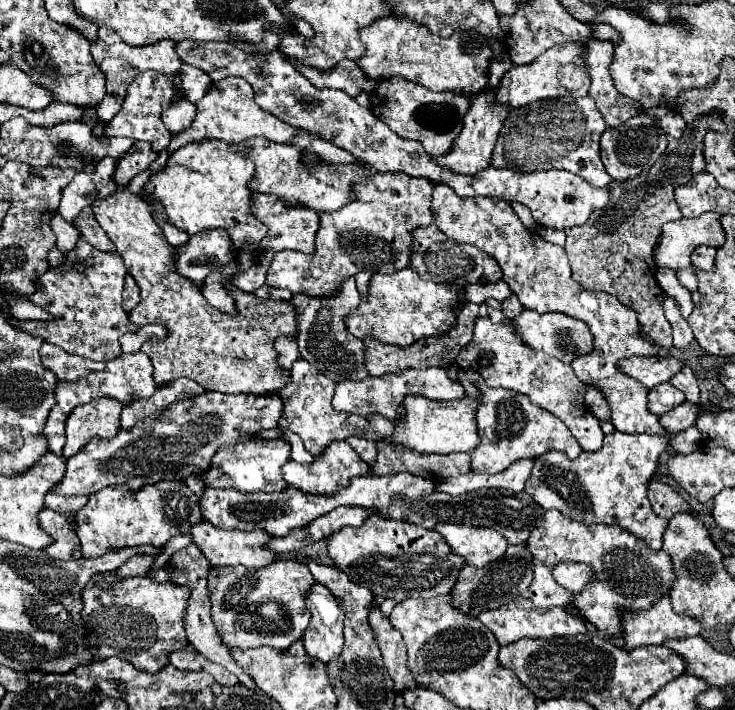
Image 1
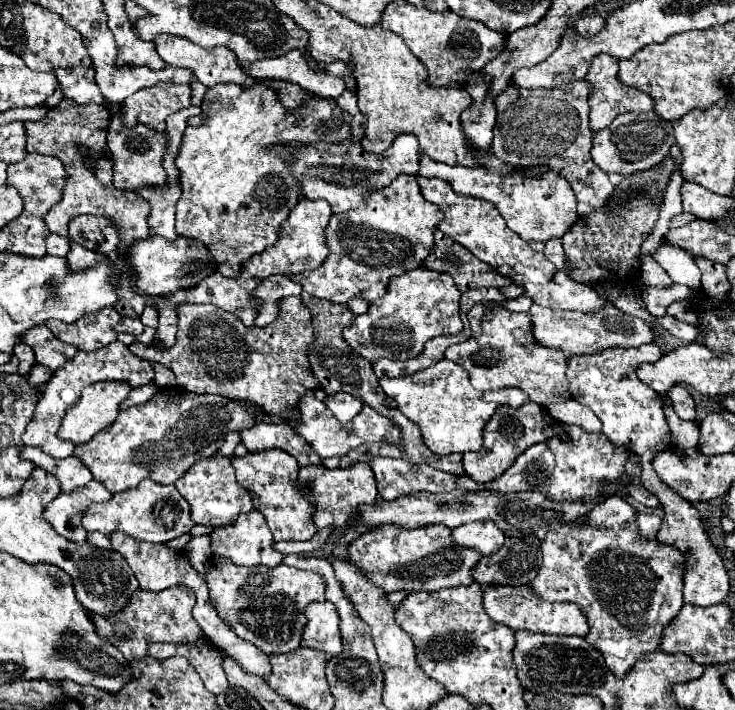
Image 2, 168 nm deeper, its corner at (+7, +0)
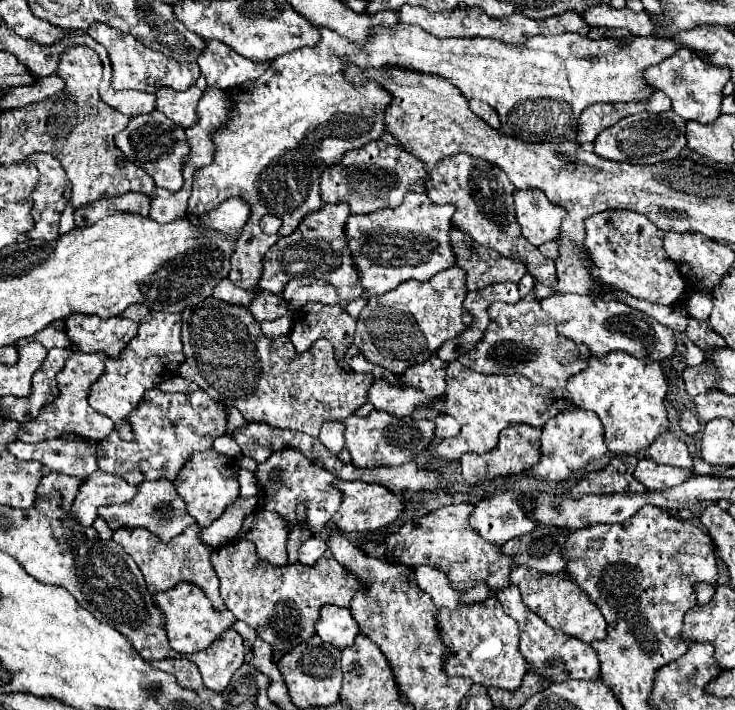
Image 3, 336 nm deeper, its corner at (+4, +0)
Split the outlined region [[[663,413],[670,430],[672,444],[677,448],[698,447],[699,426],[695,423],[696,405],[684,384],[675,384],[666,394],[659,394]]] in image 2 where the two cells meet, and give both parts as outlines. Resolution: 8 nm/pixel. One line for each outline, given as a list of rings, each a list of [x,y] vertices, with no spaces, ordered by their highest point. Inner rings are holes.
[[[675,384],[666,393],[666,397],[672,401],[673,408],[679,417],[693,421],[696,419],[696,405],[692,395],[684,384]]]
[[[659,394],[659,397],[662,400],[663,413],[669,426],[672,444],[681,449],[698,447],[700,434],[696,421],[679,417],[673,408],[672,401],[666,397],[666,394]]]

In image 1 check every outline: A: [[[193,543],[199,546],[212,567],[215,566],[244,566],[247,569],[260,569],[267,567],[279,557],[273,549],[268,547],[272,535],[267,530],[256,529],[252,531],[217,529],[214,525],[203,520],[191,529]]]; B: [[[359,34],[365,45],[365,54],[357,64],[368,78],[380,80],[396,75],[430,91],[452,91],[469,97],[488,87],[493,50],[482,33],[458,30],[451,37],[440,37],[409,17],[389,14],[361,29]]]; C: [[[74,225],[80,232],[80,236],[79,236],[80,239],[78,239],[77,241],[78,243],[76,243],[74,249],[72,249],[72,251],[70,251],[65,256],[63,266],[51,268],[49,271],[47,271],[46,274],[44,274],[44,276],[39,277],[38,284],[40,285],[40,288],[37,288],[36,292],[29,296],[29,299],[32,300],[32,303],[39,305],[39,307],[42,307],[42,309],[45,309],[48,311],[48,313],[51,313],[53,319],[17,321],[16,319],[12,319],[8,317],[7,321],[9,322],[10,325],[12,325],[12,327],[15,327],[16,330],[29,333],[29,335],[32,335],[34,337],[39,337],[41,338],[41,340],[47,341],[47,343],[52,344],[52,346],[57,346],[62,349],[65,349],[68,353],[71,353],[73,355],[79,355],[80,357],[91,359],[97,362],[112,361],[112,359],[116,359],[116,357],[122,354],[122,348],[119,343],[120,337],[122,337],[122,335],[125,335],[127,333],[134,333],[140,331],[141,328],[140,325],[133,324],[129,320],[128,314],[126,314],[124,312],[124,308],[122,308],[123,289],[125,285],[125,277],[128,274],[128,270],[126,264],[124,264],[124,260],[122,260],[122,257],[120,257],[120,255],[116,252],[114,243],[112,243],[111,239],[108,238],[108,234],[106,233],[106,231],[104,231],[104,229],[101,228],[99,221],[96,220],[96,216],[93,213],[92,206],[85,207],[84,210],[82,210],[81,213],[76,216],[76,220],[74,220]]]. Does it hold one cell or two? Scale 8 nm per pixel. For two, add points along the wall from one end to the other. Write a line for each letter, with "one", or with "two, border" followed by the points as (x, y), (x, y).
A: one
B: one
C: two, border (80, 233), (90, 244), (99, 250), (115, 252)

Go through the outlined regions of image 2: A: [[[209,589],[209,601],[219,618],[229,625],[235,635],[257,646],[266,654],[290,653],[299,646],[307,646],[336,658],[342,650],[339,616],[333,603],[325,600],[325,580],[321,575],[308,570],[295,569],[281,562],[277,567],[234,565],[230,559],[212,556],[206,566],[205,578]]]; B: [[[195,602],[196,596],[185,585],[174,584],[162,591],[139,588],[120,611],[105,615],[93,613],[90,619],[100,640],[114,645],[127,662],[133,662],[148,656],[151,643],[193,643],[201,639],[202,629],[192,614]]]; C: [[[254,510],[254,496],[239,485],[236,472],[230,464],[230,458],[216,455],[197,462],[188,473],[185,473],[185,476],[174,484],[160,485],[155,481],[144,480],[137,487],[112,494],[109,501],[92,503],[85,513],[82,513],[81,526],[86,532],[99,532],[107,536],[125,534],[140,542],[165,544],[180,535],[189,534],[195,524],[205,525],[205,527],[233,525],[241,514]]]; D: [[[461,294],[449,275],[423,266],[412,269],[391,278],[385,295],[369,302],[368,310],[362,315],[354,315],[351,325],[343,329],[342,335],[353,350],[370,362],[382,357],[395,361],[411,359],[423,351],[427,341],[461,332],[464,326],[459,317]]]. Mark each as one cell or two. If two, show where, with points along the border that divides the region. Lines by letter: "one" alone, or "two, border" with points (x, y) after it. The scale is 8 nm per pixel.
A: two, border (324, 600), (311, 601), (304, 608), (305, 623), (299, 637), (300, 645)
B: one
C: two, border (174, 484), (176, 490), (189, 505), (190, 517), (195, 523)
D: one

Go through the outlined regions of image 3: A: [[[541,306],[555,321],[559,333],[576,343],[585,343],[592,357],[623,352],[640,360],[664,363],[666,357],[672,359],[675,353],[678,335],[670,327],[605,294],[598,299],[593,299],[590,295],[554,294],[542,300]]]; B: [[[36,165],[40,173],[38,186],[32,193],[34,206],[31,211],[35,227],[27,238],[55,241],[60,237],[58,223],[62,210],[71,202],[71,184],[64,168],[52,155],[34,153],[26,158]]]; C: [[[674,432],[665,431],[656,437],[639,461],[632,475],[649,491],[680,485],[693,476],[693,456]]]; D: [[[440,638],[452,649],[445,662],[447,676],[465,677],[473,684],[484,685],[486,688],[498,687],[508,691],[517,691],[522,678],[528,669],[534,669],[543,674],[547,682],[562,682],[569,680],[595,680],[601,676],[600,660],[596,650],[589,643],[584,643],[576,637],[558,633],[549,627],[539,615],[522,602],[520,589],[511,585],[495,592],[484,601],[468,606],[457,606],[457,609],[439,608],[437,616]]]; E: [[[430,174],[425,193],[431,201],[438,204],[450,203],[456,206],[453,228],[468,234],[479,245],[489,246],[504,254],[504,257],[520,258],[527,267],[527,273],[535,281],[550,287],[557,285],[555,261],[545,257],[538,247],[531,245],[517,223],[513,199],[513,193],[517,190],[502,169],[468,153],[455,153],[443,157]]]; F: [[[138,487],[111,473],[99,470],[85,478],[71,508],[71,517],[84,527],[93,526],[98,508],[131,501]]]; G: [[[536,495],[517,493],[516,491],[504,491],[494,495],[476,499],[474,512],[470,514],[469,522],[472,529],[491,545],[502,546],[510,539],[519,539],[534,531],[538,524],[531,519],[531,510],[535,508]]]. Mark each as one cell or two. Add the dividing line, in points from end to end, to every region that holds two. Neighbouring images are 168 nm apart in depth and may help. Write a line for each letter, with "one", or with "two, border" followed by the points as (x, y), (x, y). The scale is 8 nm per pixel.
A: one
B: one
C: two, border (644, 455), (657, 464), (682, 467), (691, 471)
D: two, border (494, 595), (502, 609), (515, 621), (519, 652), (528, 668)
E: one
F: one
G: one

